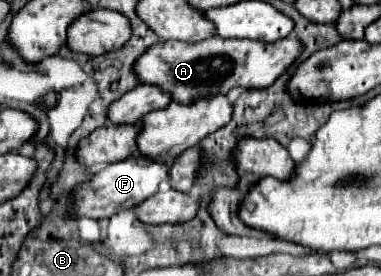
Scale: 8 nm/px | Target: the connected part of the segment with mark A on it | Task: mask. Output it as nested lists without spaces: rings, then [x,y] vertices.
[[[216,35],[200,43],[162,41],[152,45],[140,61],[136,61],[134,71],[142,83],[158,85],[172,93],[172,99],[178,103],[192,103],[198,97],[228,93],[232,87],[268,87],[302,55],[302,49],[304,45],[296,35],[268,45],[264,45],[264,41],[224,41]]]

